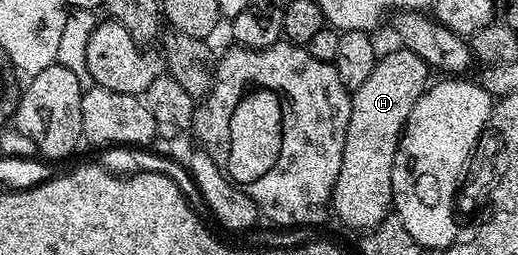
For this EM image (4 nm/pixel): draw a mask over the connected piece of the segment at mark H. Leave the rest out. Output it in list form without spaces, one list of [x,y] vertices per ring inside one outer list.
[[[405,49],[390,51],[379,58],[368,81],[350,97],[350,120],[344,137],[344,161],[334,186],[332,211],[342,223],[365,233],[379,227],[388,217],[392,197],[392,165],[396,161],[398,138],[406,128],[412,105],[426,91],[432,69],[416,53]]]

